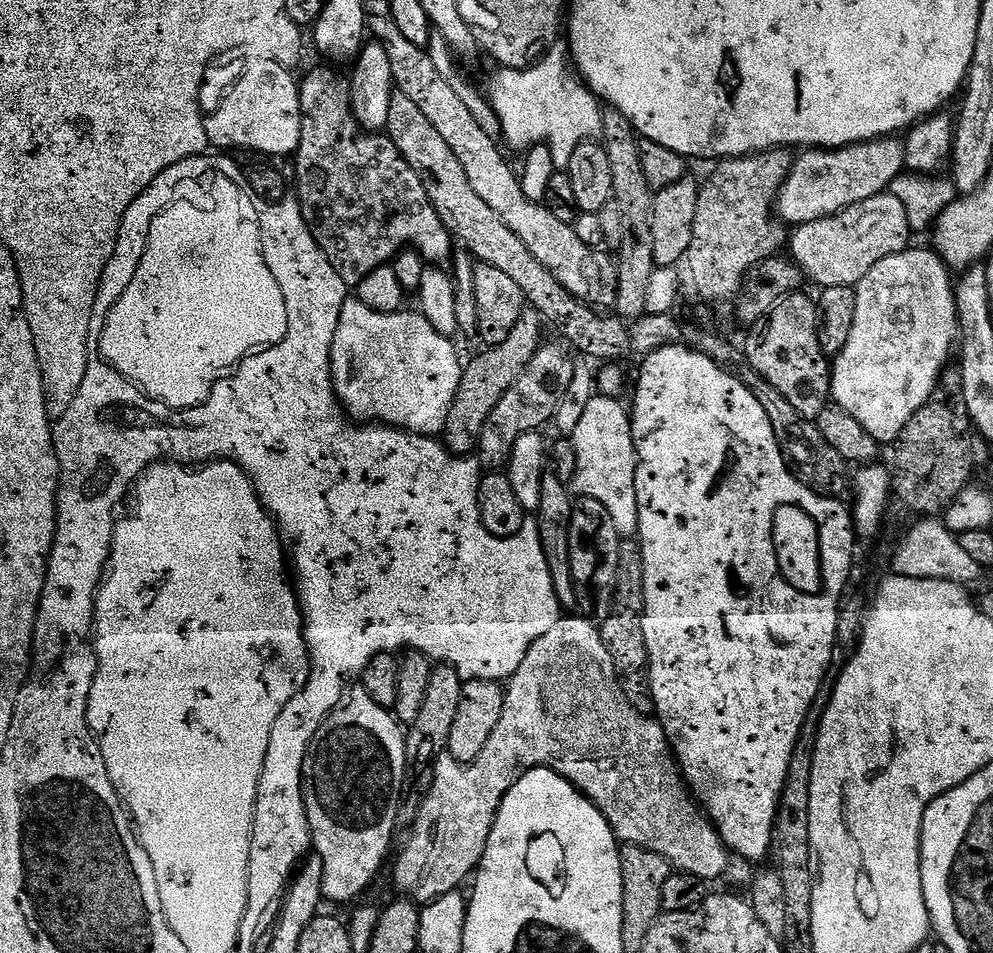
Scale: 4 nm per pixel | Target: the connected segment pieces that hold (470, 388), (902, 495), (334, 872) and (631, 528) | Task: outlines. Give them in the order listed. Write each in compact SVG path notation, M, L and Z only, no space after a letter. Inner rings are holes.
M525 310L522 318L518 318L518 326L510 330L509 337L502 342L485 347L472 361L463 365L458 382L458 394L454 394L454 402L448 411L446 426L442 433L442 443L453 456L471 457L479 449L482 430L486 426L486 418L494 414L494 406L502 402L502 394L518 382L522 370L530 366L530 358L538 354L545 339L545 321L539 312Z
M945 367L922 410L906 422L902 434L891 445L891 495L895 503L897 500L916 518L936 518L947 513L958 494L973 483L974 465L970 458L972 431L970 414L962 398L962 374L959 367Z
M356 686L351 689L350 699L341 703L316 731L308 747L304 760L304 802L312 848L324 866L320 891L325 901L344 904L358 899L371 886L392 848L392 831L398 828L398 806L404 792L404 773L408 770L405 739L400 720L389 709L371 700L363 686Z
M606 364L601 368L603 369L601 372L598 372L596 376L596 388L600 394L602 392L606 396L600 396L600 394L593 395L592 400L586 403L586 410L583 411L582 418L579 419L577 429L570 435L572 445L576 451L576 479L574 481L574 488L580 496L589 496L598 502L602 502L602 506L606 506L606 510L610 510L610 518L614 518L614 526L620 531L621 537L632 538L635 537L640 531L640 523L638 522L638 494L636 493L636 443L632 437L632 422L630 419L629 409L625 407L625 405L623 408L623 406L620 405L614 398L614 396L621 392L624 386L624 374L619 369L620 366L616 364Z

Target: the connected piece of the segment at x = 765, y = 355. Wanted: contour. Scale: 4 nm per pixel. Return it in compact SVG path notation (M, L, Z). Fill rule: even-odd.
M803 291L794 292L775 304L767 316L747 329L748 341L742 349L753 370L794 406L801 421L816 422L830 403L832 369L818 342L817 301L804 295Z

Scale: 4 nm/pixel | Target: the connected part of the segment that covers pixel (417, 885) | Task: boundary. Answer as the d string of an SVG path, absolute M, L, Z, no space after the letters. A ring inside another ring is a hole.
M570 614L562 616L549 633L544 634L542 638L538 638L538 642L534 642L534 646L530 646L526 658L522 658L522 666L518 666L515 676L507 681L502 718L498 718L498 726L494 730L494 734L490 734L490 742L486 742L482 754L478 754L478 758L474 758L474 762L469 764L458 762L447 751L444 751L436 759L434 782L430 786L430 794L426 794L426 798L418 810L418 818L412 829L407 833L408 841L405 842L404 849L401 850L400 857L397 858L396 865L392 868L392 880L396 883L397 890L400 891L397 893L403 894L407 899L423 906L432 903L433 900L442 898L446 894L457 891L461 887L460 883L467 876L469 879L480 867L480 860L486 850L486 842L490 838L490 830L494 826L496 815L502 806L502 798L506 798L508 791L531 768L549 768L550 771L556 772L562 778L569 780L604 815L606 822L612 828L612 832L621 845L633 844L634 846L642 846L646 850L654 850L654 854L662 854L662 858L666 858L666 862L671 864L675 871L694 874L698 878L709 882L715 882L727 870L728 859L730 859L728 847L722 842L716 825L708 819L704 809L700 807L696 797L692 795L688 785L684 783L684 773L681 772L675 756L672 755L672 749L668 746L668 739L664 733L664 728L660 725L660 721L653 718L649 713L639 712L626 698L620 680L616 676L614 662L610 658L610 650L606 650L606 642L601 636L597 623L579 614Z

